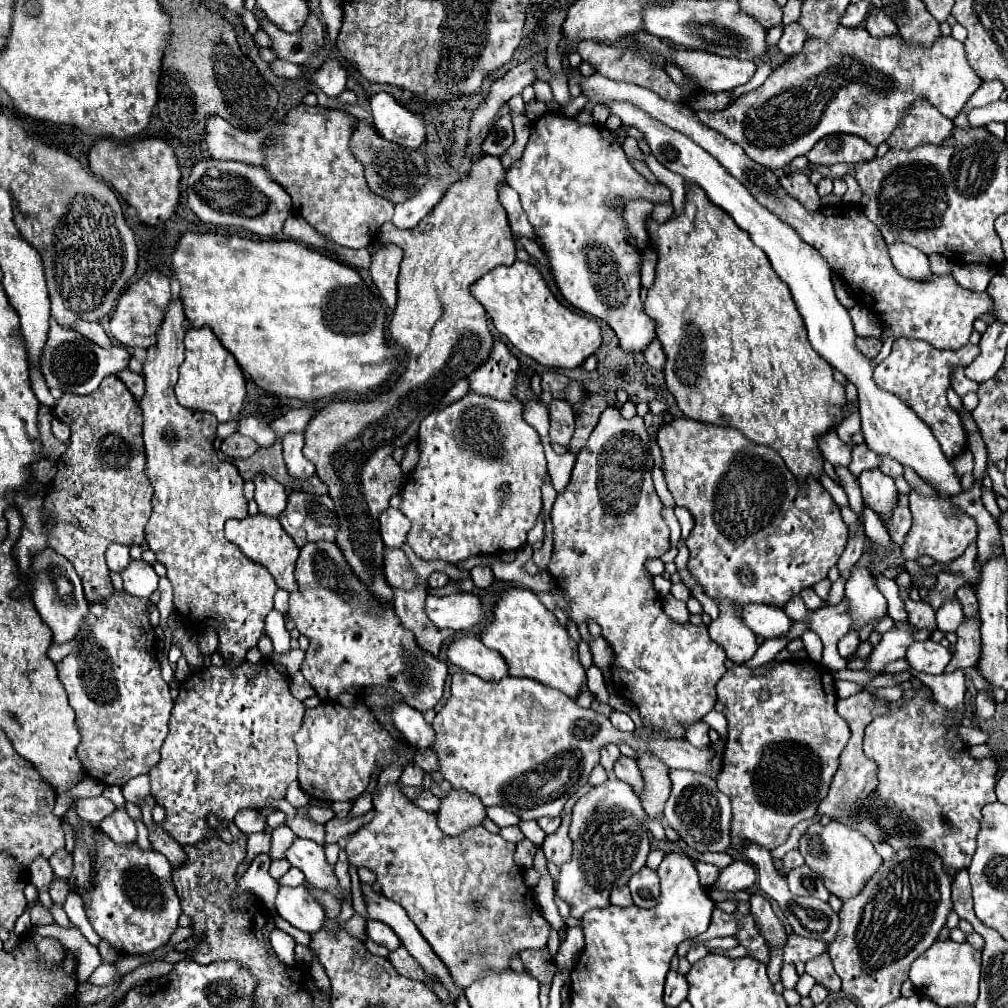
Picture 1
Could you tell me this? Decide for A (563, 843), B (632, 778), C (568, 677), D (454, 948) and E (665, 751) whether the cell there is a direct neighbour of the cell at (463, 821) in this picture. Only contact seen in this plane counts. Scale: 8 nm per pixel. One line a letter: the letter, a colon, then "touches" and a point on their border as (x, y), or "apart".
A: apart
B: apart
C: apart
D: touches (451, 835)
E: touches (471, 794)

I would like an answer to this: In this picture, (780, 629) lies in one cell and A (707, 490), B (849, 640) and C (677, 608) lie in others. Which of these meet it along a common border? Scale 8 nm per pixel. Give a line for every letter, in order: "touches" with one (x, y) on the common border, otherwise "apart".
A: touches (755, 603)
B: apart
C: apart

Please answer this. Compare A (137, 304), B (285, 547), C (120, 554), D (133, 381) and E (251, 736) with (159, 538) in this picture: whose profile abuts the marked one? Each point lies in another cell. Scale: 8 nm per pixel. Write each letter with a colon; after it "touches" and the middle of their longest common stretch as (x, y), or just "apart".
A: touches (160, 326)
B: touches (244, 553)
C: apart
D: touches (144, 388)
E: touches (234, 667)

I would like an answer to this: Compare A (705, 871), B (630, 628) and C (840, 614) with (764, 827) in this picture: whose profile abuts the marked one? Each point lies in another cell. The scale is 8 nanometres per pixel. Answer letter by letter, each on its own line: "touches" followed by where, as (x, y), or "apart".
A: apart
B: touches (716, 684)
C: touches (825, 667)

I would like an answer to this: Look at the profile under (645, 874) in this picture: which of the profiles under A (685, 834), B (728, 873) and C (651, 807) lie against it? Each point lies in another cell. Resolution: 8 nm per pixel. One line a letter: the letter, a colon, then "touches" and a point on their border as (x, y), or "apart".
A: apart
B: apart
C: apart

